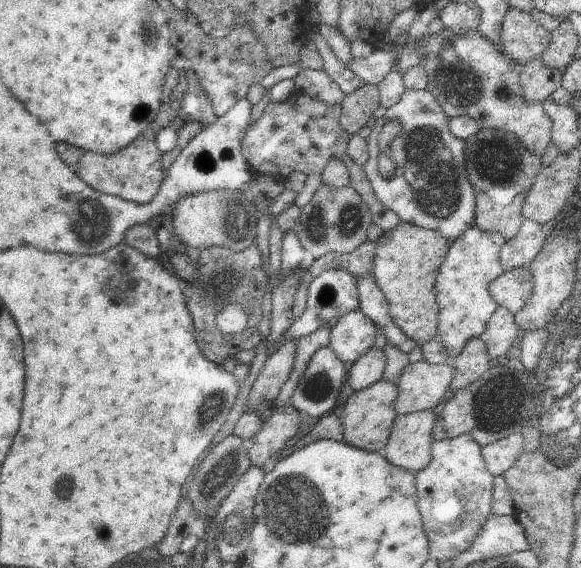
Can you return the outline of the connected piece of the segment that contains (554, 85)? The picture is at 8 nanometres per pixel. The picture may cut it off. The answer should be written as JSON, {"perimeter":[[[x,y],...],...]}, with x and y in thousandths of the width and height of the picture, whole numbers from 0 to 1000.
{"perimeter":[[[923,100],[895,118],[893,139],[902,176],[938,185],[948,165],[967,153],[969,129],[936,116],[933,102]]]}

